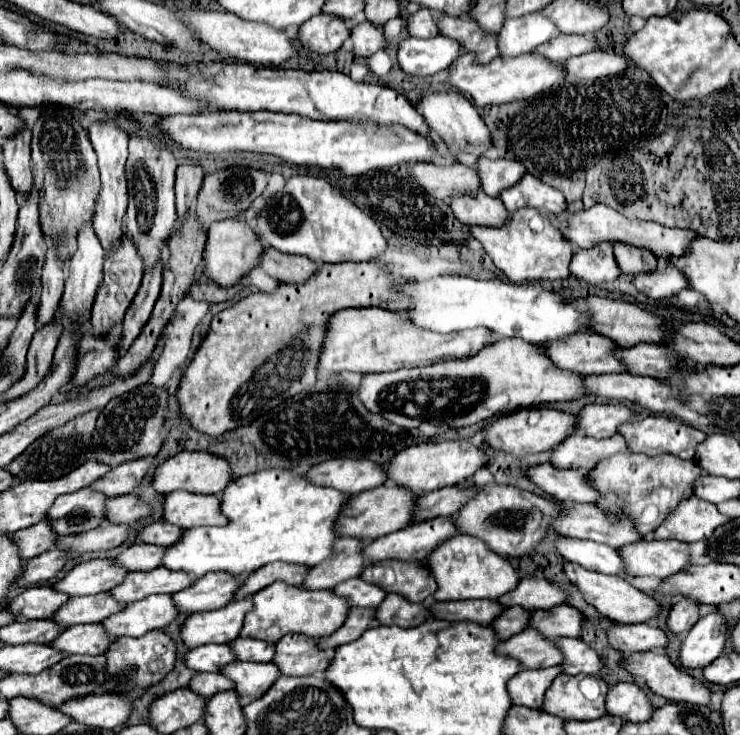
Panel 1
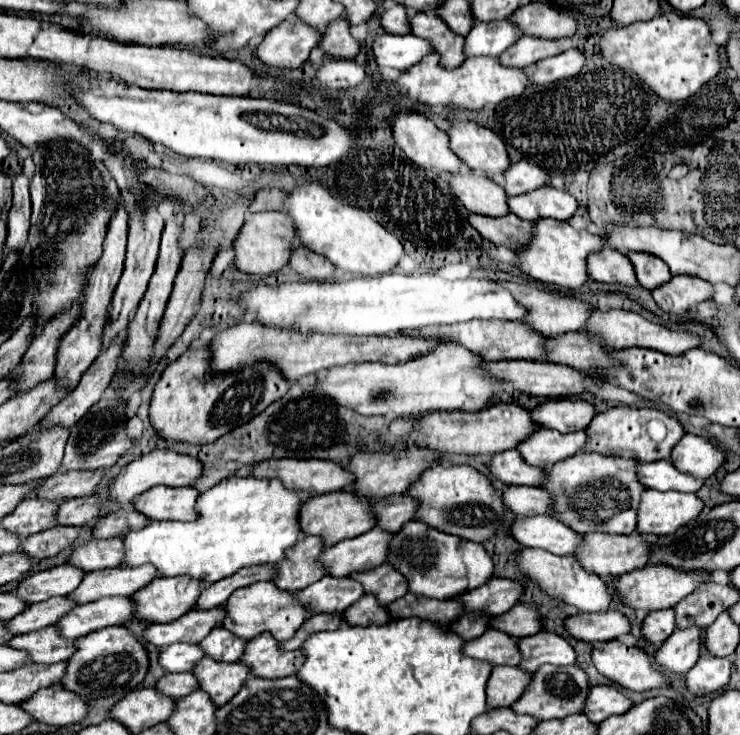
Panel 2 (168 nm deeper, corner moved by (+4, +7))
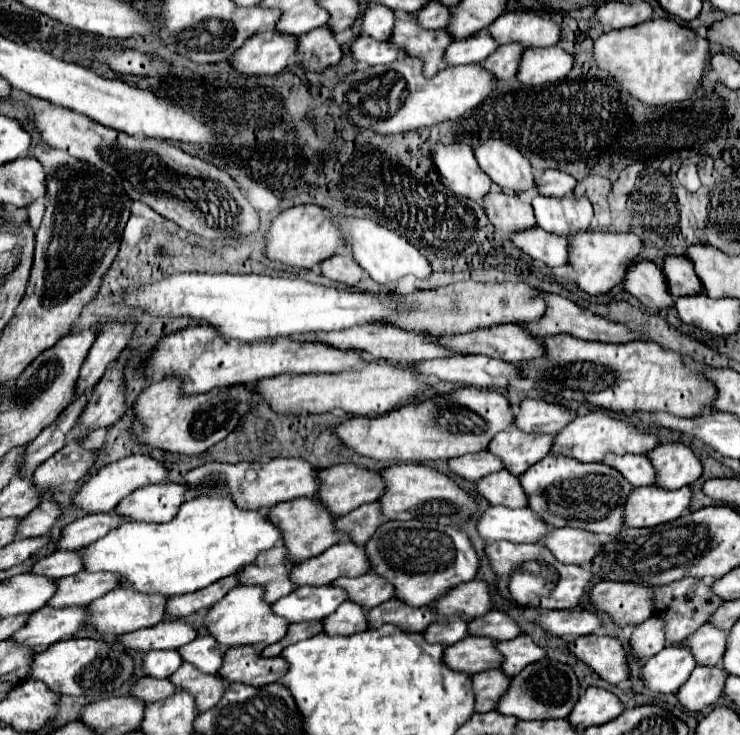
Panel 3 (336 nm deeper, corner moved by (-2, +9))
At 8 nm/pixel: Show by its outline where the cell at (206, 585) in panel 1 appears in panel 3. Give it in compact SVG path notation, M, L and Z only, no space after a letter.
M119 586L87 606L89 618L85 628L99 634L127 634L139 628L149 628L165 620L165 602L167 598L159 598L159 594L135 594L133 590L123 590L123 586Z

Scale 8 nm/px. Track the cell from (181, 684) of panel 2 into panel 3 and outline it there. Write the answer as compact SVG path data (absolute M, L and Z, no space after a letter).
M139 678L133 686L131 686L131 696L143 700L143 702L157 702L163 698L169 698L171 694L175 694L175 686L171 686L171 682L165 680L157 680L157 678Z

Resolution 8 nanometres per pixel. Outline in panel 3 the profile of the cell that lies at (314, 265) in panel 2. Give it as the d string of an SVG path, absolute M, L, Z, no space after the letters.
M349 252L329 258L327 262L321 264L321 270L325 278L333 282L341 282L345 286L357 286L359 280L363 278L363 268L353 260Z

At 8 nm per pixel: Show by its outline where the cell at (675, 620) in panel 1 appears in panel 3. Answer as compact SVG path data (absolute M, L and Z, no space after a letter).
M651 616L647 622L639 624L629 640L631 652L639 660L649 660L657 652L665 648L665 634L663 634L663 622L659 618Z

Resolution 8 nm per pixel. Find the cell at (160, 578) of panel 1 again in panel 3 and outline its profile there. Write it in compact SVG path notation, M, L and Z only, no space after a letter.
M79 572L73 576L59 578L57 592L51 596L47 606L69 608L69 606L87 606L95 598L111 592L115 586L115 574L107 572Z

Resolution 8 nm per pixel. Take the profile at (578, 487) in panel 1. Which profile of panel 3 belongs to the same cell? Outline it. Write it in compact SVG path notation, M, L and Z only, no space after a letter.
M479 452L479 454L465 454L459 458L447 460L449 472L465 478L465 480L479 480L483 474L493 474L503 470L503 462L499 462L491 452Z

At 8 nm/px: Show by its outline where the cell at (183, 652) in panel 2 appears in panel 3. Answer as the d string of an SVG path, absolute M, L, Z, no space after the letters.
M151 650L143 656L143 672L151 678L167 678L167 674L173 674L181 664L183 660L177 650Z

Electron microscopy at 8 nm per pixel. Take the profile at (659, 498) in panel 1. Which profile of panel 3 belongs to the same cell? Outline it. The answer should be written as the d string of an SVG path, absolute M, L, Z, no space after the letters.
M547 456L519 476L527 492L527 506L551 528L579 528L595 534L617 534L623 526L623 502L631 494L631 484L609 466L585 464L573 458Z

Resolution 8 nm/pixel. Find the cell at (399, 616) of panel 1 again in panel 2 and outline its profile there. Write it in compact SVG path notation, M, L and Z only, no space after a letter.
M365 594L353 608L345 610L345 620L351 626L365 626L365 624L387 624L391 620L389 608L379 604L373 594Z

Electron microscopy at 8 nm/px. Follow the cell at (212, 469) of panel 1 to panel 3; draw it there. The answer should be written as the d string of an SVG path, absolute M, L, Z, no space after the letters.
M133 454L127 458L121 458L117 462L111 462L103 468L97 470L97 474L93 474L75 494L75 498L71 498L71 504L79 510L83 510L85 514L97 514L97 512L111 512L119 500L127 498L127 494L131 494L137 488L143 488L147 484L159 484L167 480L167 468L163 462L153 460L151 456L143 456L143 454Z

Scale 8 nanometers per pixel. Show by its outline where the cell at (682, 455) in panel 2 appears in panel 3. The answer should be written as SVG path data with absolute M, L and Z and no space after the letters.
M659 444L647 454L655 470L655 486L665 490L675 490L693 484L703 466L691 448L685 444Z

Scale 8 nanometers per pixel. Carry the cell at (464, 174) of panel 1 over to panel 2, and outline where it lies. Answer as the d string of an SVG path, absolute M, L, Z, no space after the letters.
M473 170L465 174L455 172L455 174L439 174L439 176L449 184L451 192L459 198L459 202L469 212L487 214L487 216L503 216L505 212L509 212L507 194L493 180L483 178Z

